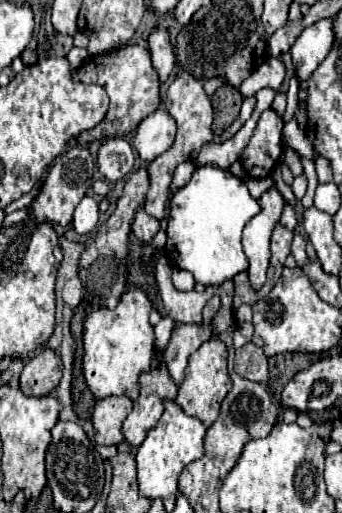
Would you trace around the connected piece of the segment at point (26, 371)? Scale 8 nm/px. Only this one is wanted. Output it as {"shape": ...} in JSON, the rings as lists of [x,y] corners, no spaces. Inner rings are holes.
{"shape":[[[41,348],[41,352],[33,356],[21,372],[21,390],[27,396],[47,396],[57,388],[61,372],[63,362],[59,354],[51,348]]]}

